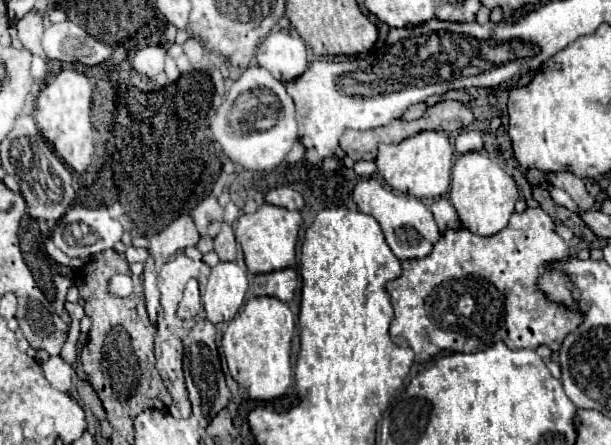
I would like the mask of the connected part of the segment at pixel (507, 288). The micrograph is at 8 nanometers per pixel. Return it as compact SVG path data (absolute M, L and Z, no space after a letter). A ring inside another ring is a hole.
M527 208L523 212L515 212L509 220L509 226L491 238L475 236L465 226L461 226L459 230L449 228L433 244L431 254L427 254L425 258L401 260L401 266L405 268L405 280L401 272L397 280L387 282L385 288L395 310L395 318L389 328L391 340L397 346L407 346L415 350L417 360L424 364L443 350L477 352L481 348L487 348L493 340L505 340L509 348L533 350L545 344L553 352L557 352L565 336L577 330L585 316L579 310L571 310L559 302L553 302L545 292L537 288L537 280L547 268L565 258L569 258L569 246L555 232L555 222L551 220L551 216L545 214L541 208Z

